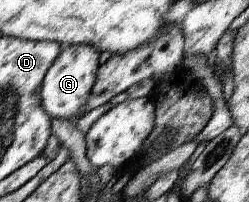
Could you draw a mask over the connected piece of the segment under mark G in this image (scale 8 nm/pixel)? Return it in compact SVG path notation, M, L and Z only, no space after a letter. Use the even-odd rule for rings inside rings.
M69 45L63 48L55 63L47 69L47 75L43 79L41 87L41 106L53 119L79 121L85 113L81 109L85 107L89 93L95 85L96 74L99 70L100 53L91 45Z

